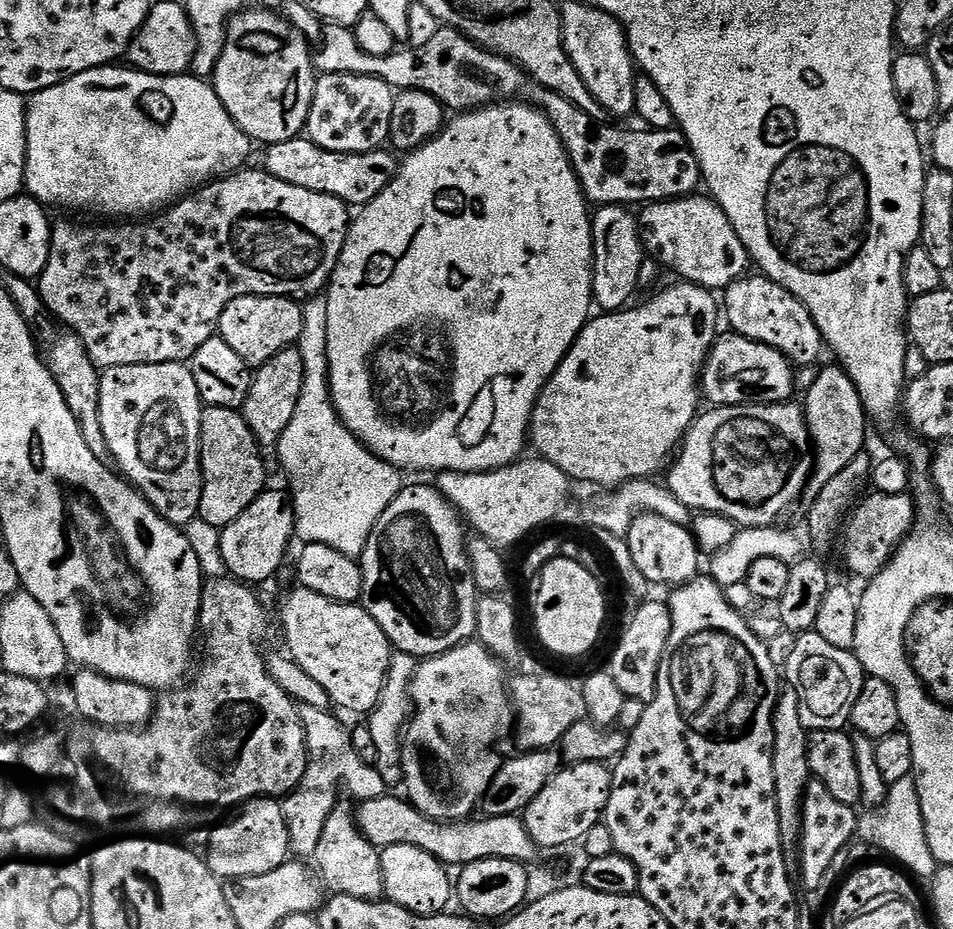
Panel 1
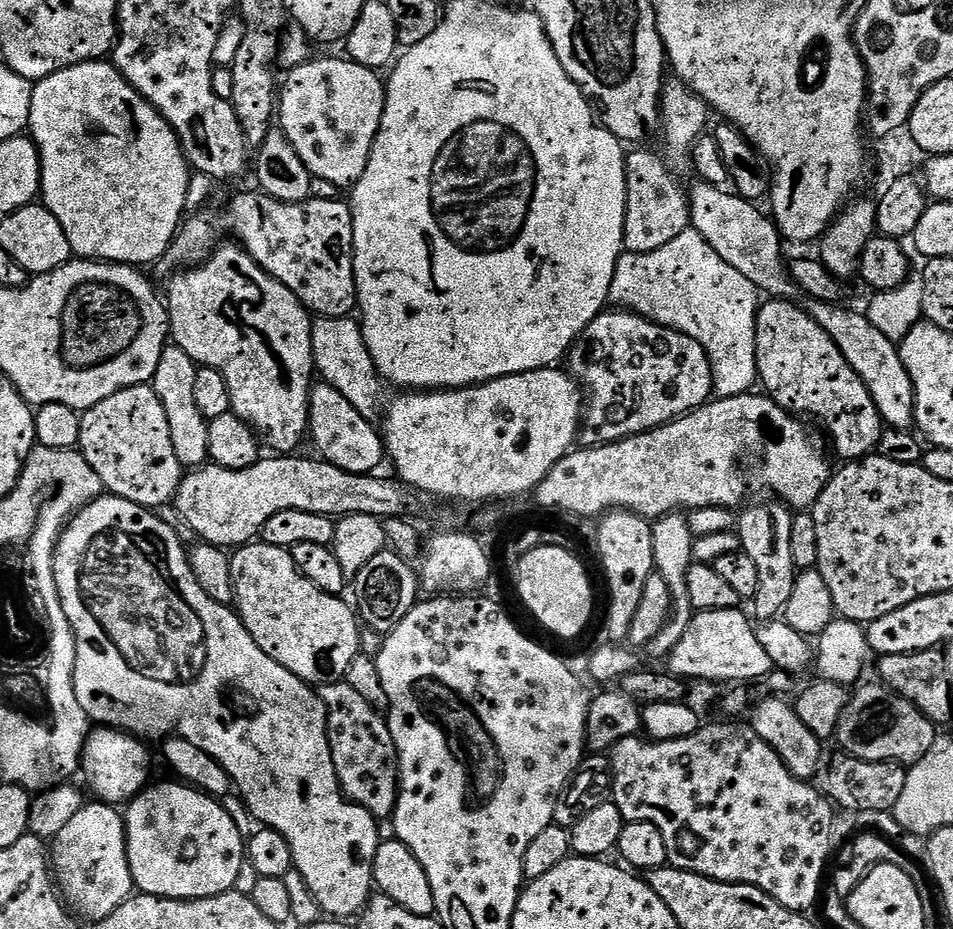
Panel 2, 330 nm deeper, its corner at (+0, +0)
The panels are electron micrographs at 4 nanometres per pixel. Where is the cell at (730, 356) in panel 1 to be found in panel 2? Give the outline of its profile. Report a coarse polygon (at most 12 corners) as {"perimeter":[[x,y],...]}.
{"perimeter":[[605,310],[566,364],[584,446],[660,428],[714,392],[694,338]]}

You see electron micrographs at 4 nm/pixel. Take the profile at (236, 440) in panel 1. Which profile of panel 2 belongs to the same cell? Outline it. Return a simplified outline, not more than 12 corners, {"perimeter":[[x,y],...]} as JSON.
{"perimeter":[[164,349],[150,381],[181,469],[209,463],[208,421],[194,398],[198,365]]}

